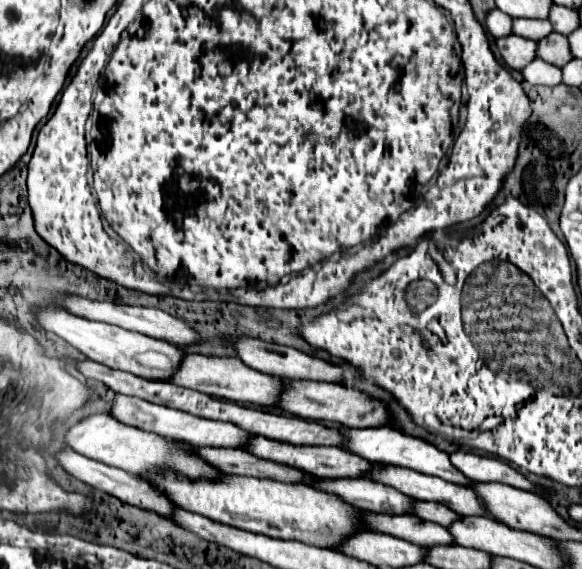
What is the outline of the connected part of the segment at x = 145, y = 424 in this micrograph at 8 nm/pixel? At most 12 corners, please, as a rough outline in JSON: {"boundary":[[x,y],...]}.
{"boundary":[[116,394],[122,424],[196,446],[238,448],[248,432]]}

